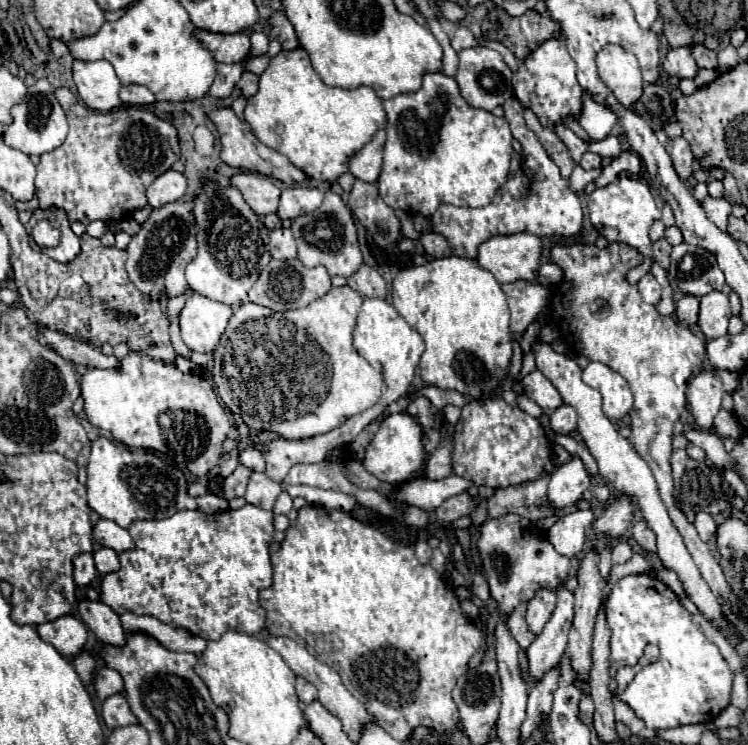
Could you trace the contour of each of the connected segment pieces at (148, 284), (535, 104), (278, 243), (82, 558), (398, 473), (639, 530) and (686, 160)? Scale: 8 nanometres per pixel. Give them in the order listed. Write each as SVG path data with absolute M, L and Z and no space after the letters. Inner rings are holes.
M194 198L174 200L160 208L152 208L148 220L140 224L140 230L132 236L126 252L126 274L146 300L160 300L162 296L172 298L184 294L188 290L184 270L188 262L192 262L198 254Z
M546 40L524 62L520 62L518 72L514 72L514 94L520 104L524 108L530 108L544 126L564 122L566 116L578 118L578 110L582 108L582 86L576 80L574 60L570 58L562 40Z
M288 228L270 232L270 254L276 260L292 260L296 258L296 240Z
M92 552L78 554L72 560L72 564L74 564L74 580L76 580L76 584L86 586L86 584L90 584L94 580L96 566L94 566L94 560L92 560Z
M390 414L382 424L372 444L366 448L364 468L374 474L378 480L388 484L402 484L410 480L410 474L422 466L426 460L426 452L422 448L422 428L408 414Z
M638 520L638 522L634 524L634 528L632 528L632 536L634 536L634 540L640 544L640 548L642 548L644 552L656 550L656 538L654 538L654 532L646 526L646 522Z
M680 136L672 140L672 148L670 148L670 156L672 156L672 164L676 174L680 176L680 180L688 180L692 176L692 150L690 144Z

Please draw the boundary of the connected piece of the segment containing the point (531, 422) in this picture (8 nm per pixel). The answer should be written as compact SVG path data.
M494 398L490 402L468 402L460 422L454 426L454 472L474 480L478 486L506 488L526 480L536 480L542 470L552 472L552 448L540 422L516 406Z

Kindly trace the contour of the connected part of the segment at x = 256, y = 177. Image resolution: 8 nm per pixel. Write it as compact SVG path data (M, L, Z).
M240 172L230 178L230 184L242 192L244 200L258 216L276 212L280 190L274 186L272 178L256 172Z

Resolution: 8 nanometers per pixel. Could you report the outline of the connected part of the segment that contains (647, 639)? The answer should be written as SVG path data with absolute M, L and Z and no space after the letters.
M634 574L618 580L614 590L606 602L606 622L612 630L610 636L610 690L616 690L616 670L622 666L636 666L642 658L642 650L646 644L656 644L660 648L660 656L656 662L642 668L634 680L626 686L620 698L646 722L648 728L676 728L684 724L712 722L728 704L732 690L732 672L724 662L718 648L706 640L700 628L690 620L690 612L680 604L678 596L660 580L650 578L648 574Z

